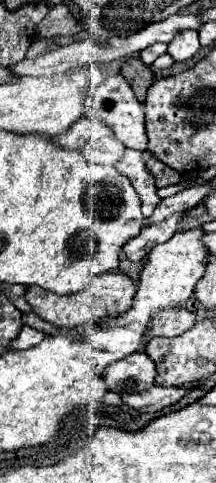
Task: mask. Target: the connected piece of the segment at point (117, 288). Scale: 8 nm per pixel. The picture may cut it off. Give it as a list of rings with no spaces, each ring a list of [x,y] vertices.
[[[110,271],[92,277],[90,285],[86,285],[80,293],[74,295],[54,295],[40,287],[28,287],[24,297],[32,305],[34,313],[40,315],[44,321],[56,327],[76,327],[80,323],[100,323],[104,317],[116,317],[126,313],[132,307],[134,295],[136,295],[136,283],[120,271]]]

